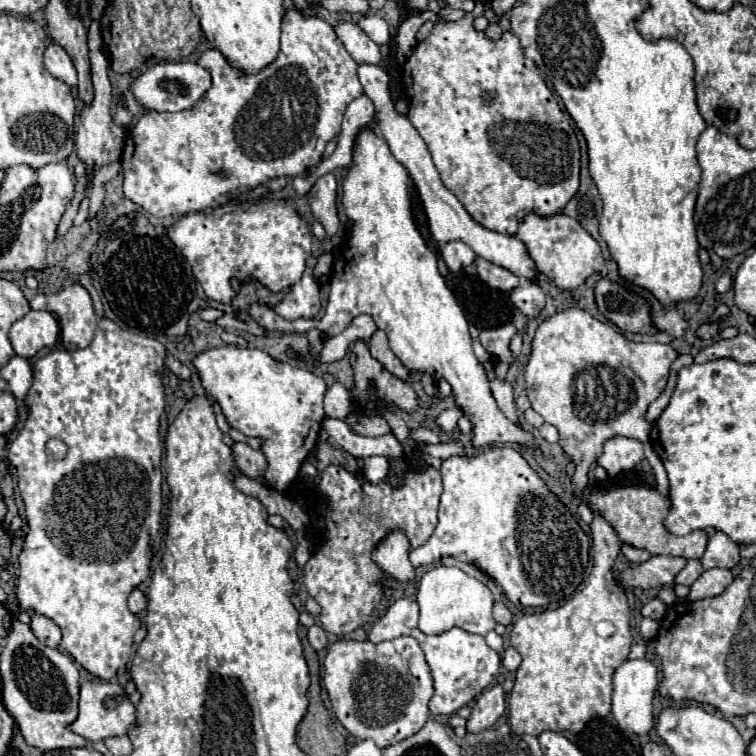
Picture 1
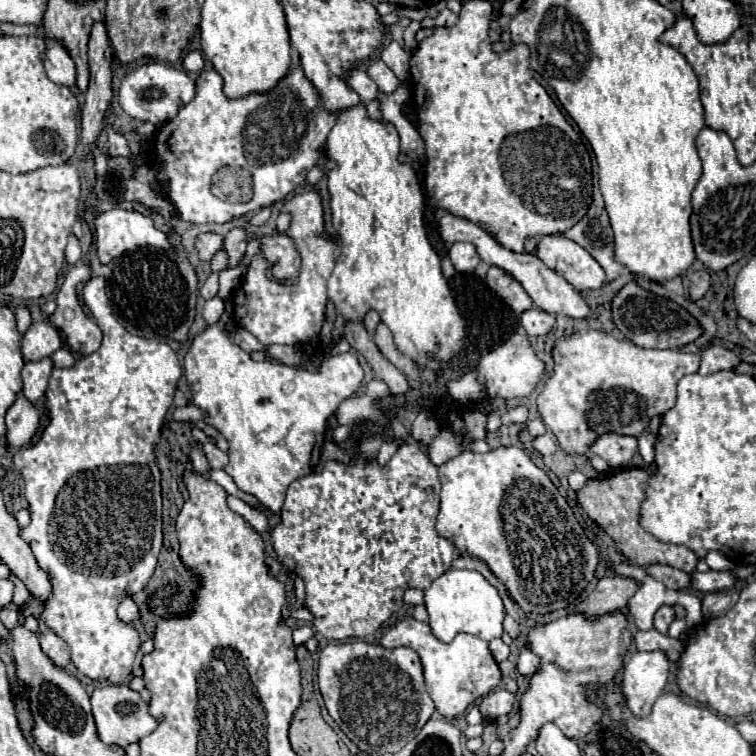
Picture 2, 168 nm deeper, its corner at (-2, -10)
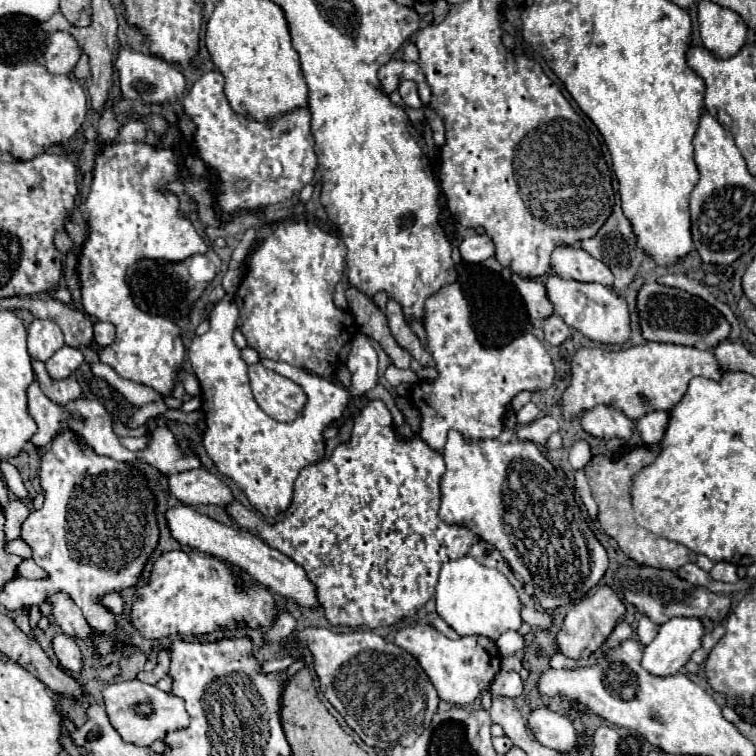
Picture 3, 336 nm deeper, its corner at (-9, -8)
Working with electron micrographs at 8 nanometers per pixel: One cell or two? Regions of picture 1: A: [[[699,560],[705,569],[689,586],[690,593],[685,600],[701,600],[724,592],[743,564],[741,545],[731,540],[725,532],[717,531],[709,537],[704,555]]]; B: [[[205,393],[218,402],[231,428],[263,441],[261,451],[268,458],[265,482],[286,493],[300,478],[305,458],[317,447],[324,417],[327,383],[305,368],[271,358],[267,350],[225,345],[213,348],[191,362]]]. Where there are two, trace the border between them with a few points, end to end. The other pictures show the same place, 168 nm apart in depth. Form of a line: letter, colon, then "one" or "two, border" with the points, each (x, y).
A: two, border (705, 569), (724, 567), (734, 572)
B: one

